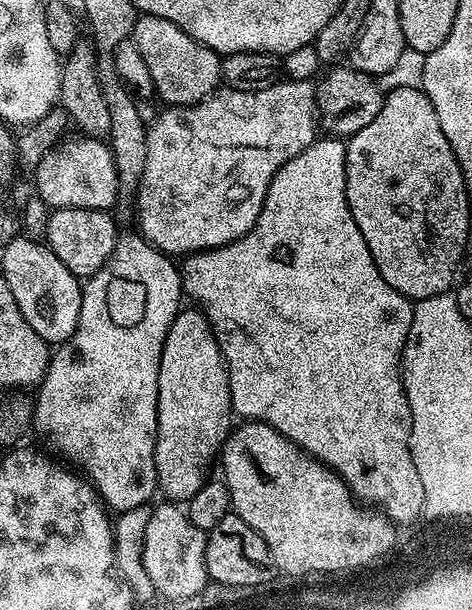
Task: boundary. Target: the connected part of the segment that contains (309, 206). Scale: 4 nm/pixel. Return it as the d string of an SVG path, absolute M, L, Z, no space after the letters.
M318 138L314 140L311 146L307 146L307 150L303 150L299 154L295 154L295 158L291 158L291 162L287 162L275 174L275 178L271 178L271 186L265 195L265 201L261 207L261 213L257 219L257 224L243 238L239 238L230 244L224 244L222 248L208 248L205 252L195 252L188 255L181 263L181 286L186 297L189 296L194 305L205 315L210 328L213 329L213 337L217 339L217 345L221 347L221 357L225 360L225 365L229 371L229 385L231 386L231 394L233 395L233 411L238 417L244 418L246 421L258 420L261 424L269 424L275 430L279 430L289 440L302 448L303 451L314 456L321 464L327 465L331 471L336 474L349 489L352 490L354 496L360 503L366 506L372 506L374 509L380 510L393 521L394 525L413 524L416 520L422 519L425 511L425 495L423 494L423 482L419 482L419 472L415 470L413 459L409 453L409 439L411 438L411 410L407 402L407 394L405 387L401 381L401 355L405 349L405 339L409 333L411 326L411 318L413 317L413 304L403 294L399 294L391 286L387 286L387 282L383 282L383 274L379 274L379 270L375 266L375 262L371 258L371 250L367 250L367 242L363 242L363 234L359 234L359 226L355 226L355 218L351 218L351 210L347 206L347 190L345 189L345 146L346 141L341 138Z

